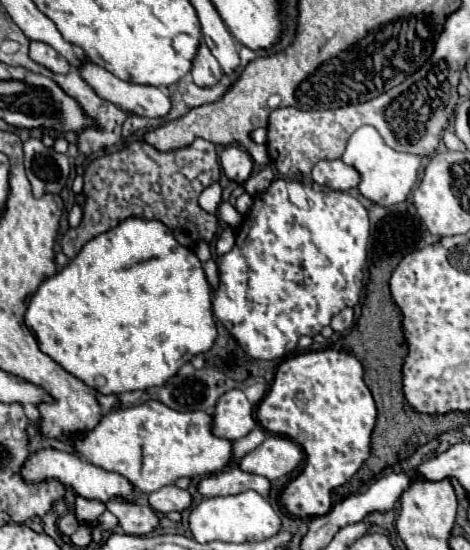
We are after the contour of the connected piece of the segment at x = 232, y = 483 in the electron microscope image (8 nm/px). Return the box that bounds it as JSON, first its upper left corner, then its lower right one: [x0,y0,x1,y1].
[197,464,271,496]

